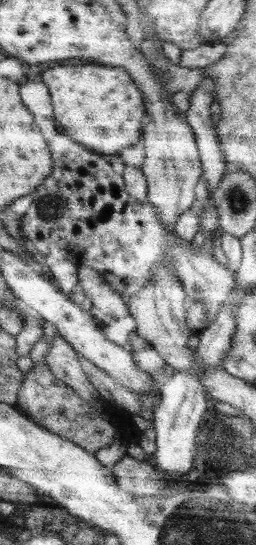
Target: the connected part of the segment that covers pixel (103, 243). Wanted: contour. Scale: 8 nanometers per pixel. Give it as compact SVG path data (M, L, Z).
M59 133L59 139L53 139L47 145L53 153L51 175L30 194L32 204L20 219L20 229L23 229L24 236L28 238L31 250L42 253L51 261L68 259L77 267L87 266L89 269L95 269L95 273L125 299L133 297L148 284L153 267L158 267L160 261L168 261L168 267L175 272L188 297L193 297L194 293L202 295L202 303L208 313L207 327L211 326L222 305L226 303L228 295L236 287L234 266L228 269L203 250L195 251L191 243L182 242L172 236L165 230L155 206L152 206L147 198L132 198L126 190L124 177L117 174L101 154L87 151L83 145L75 143L63 133Z

